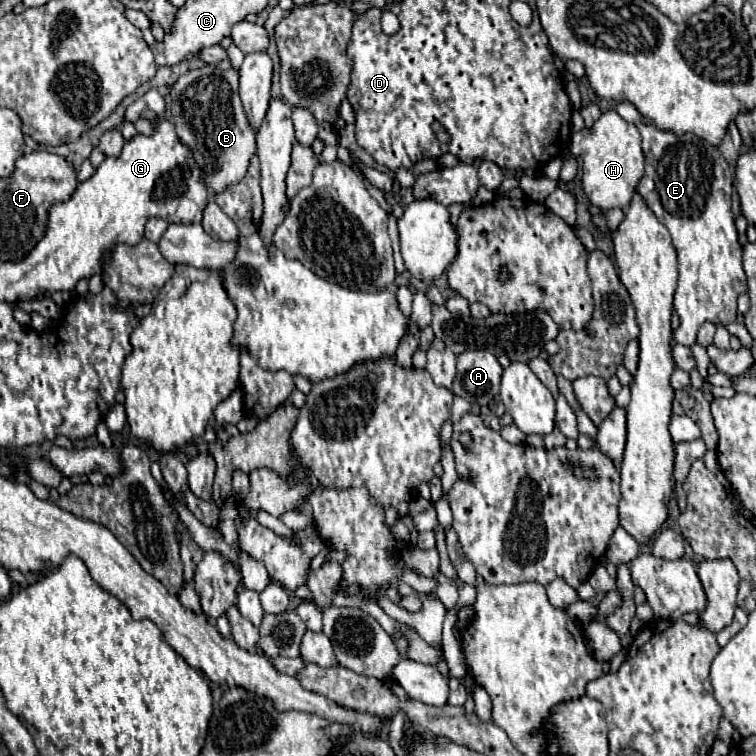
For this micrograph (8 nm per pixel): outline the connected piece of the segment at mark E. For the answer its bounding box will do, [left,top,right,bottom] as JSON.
[616,102,746,346]

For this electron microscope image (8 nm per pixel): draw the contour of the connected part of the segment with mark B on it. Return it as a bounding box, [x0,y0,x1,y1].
[170,64,256,192]

